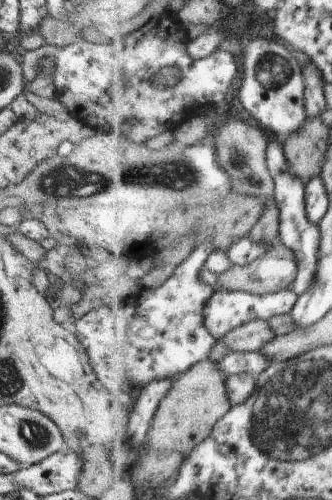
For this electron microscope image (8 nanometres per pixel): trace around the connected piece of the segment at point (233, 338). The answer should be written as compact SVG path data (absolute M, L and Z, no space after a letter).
M254 320L232 330L223 339L232 352L261 351L279 334L270 321Z

